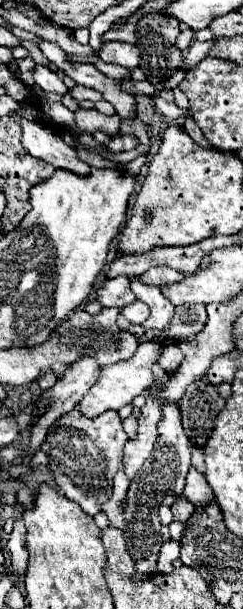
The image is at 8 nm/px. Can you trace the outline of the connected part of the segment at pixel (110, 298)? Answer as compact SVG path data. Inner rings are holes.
M129 277L107 279L107 283L99 289L97 301L103 307L125 307L135 301L133 291L129 289Z

